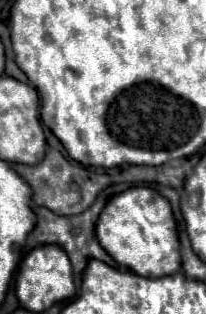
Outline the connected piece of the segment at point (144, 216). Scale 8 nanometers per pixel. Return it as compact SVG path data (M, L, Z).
M130 187L108 201L104 213L98 217L96 225L96 239L104 247L104 251L120 265L130 267L136 275L142 277L164 277L172 275L180 269L180 243L176 233L176 221L166 197L162 197L156 189L150 187Z

